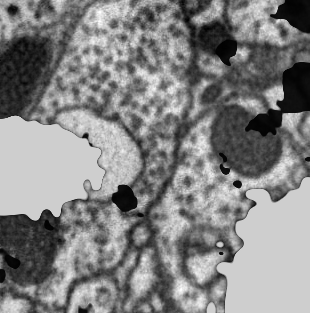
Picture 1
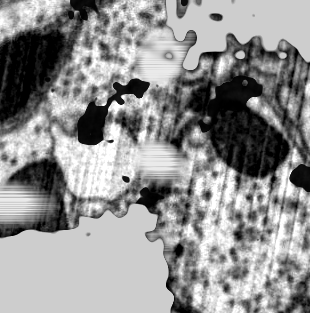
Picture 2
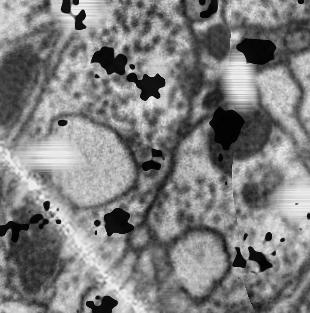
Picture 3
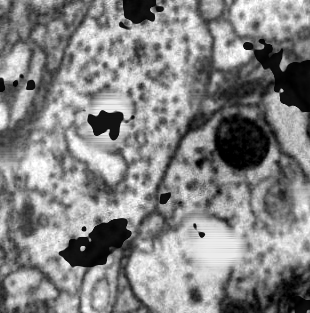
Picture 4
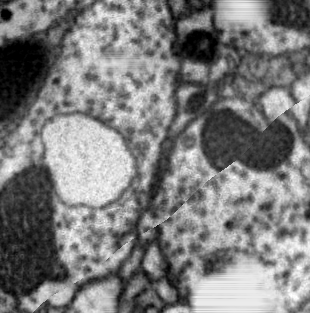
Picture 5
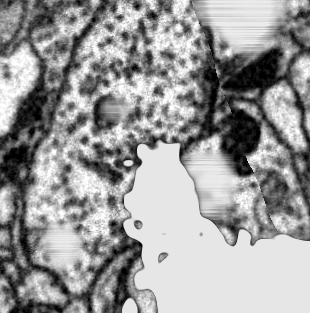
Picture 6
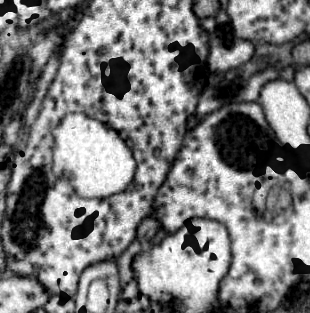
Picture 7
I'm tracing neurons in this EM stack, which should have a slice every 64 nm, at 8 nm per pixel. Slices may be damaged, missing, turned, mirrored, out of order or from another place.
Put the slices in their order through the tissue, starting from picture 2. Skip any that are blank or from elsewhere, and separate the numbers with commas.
2, 5, 1, 3, 7, 4, 6

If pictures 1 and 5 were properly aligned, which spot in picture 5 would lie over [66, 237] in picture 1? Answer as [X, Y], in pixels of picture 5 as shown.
[57, 243]

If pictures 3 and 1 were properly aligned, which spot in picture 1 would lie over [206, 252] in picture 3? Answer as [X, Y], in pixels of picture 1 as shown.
[210, 246]

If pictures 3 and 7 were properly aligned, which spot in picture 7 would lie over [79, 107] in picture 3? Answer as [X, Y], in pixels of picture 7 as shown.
[83, 101]

